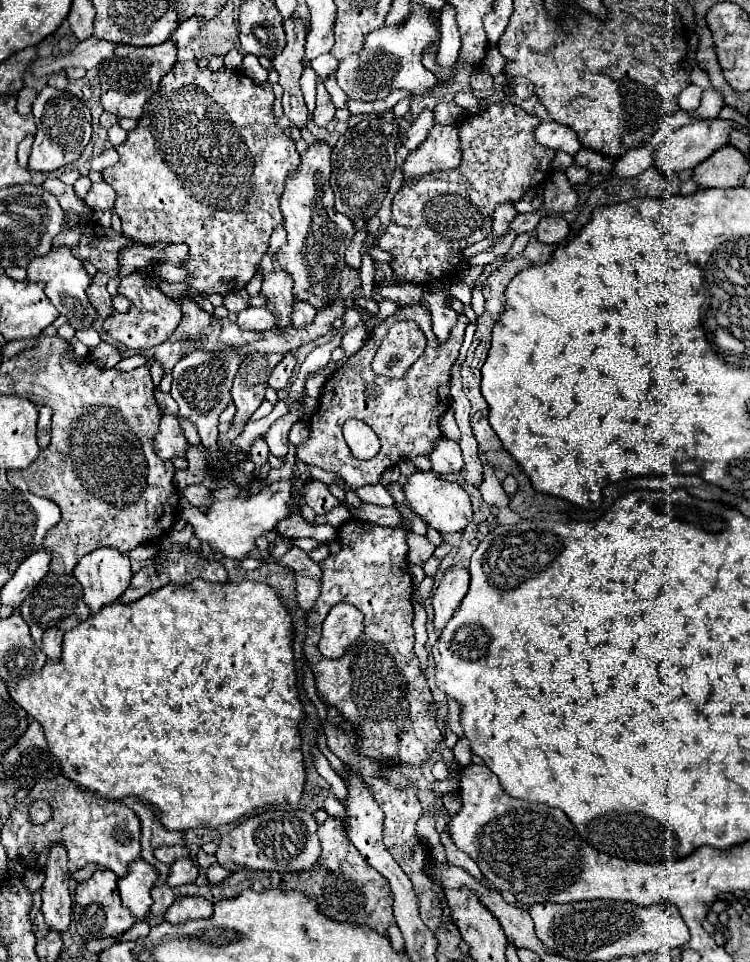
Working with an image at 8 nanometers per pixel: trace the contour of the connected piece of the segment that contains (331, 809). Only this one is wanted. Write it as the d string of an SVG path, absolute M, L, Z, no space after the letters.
M328 795L326 803L324 803L324 809L328 811L330 817L338 817L338 819L342 819L344 829L348 829L348 815L344 815L344 805L342 805L334 795Z

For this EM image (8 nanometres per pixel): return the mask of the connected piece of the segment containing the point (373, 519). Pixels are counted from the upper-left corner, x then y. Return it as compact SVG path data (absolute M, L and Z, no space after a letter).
M364 505L362 509L354 509L354 513L370 523L382 525L382 527L396 527L396 523L400 523L402 515L398 513L398 509L394 505L390 507L382 507L382 505Z

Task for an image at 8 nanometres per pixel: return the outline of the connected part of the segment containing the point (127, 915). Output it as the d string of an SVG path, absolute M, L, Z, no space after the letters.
M96 869L92 873L90 879L82 881L76 887L74 893L74 911L72 911L72 921L76 925L76 931L82 939L92 939L92 937L116 937L124 931L128 931L136 917L132 915L132 911L128 911L126 907L122 907L120 903L120 895L118 895L118 877L108 871L108 869Z

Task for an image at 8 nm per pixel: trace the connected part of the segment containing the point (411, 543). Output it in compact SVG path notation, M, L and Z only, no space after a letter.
M407 531L407 544L409 546L408 560L415 565L418 565L420 561L425 563L433 556L434 545L426 537L422 537L414 531Z

